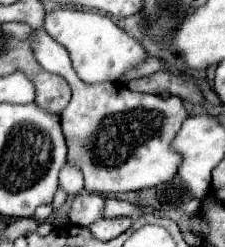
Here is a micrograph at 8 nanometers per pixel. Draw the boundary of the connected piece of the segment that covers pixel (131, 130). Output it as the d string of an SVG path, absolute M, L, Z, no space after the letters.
M35 29L31 35L31 49L35 53L35 59L39 65L49 71L61 75L71 91L73 97L69 105L61 113L61 125L63 133L67 139L67 161L81 169L85 175L85 191L99 193L99 195L111 195L111 193L125 193L125 191L139 191L139 189L149 189L157 187L161 183L167 183L175 177L177 167L179 167L179 155L171 149L171 141L181 129L183 121L189 117L187 113L181 113L181 99L179 97L159 97L159 95L145 95L145 93L135 93L127 89L125 85L117 83L83 83L77 73L71 67L71 59L67 55L67 49L53 41L45 29Z

